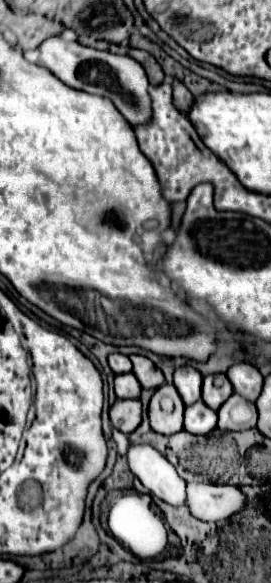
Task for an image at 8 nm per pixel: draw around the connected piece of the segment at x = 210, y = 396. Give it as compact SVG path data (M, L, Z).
M217 373L217 375L203 377L201 399L203 399L205 405L209 405L209 409L217 411L231 397L231 393L233 393L233 389L231 389L231 383L229 383L227 375Z

